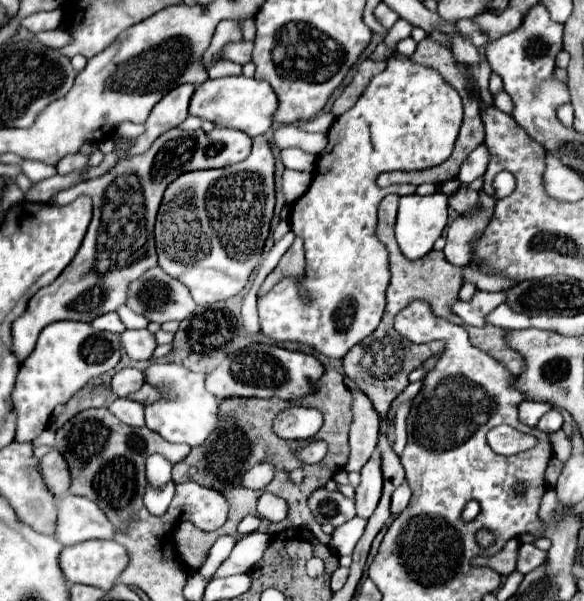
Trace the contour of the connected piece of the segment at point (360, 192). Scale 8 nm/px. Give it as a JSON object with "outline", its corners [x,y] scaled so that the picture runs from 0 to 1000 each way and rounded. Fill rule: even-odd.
{"outline":[[[685,88],[664,98],[664,111],[637,128],[610,175],[568,205],[562,218],[562,241],[541,265],[534,308],[500,344],[497,374],[503,391],[521,398],[524,448],[514,461],[479,464],[459,488],[442,494],[449,554],[455,561],[473,571],[507,567],[531,574],[558,594],[586,597],[610,571],[647,544],[658,517],[658,484],[668,468],[668,448],[664,418],[644,398],[644,348],[664,321],[702,324],[712,318],[712,308],[651,314],[644,308],[644,291],[675,281],[733,281],[740,275],[753,275],[774,255],[788,205],[788,158],[781,148],[767,145],[767,138],[760,138],[743,115],[716,108]],[[514,481],[524,481],[521,494]]]}

